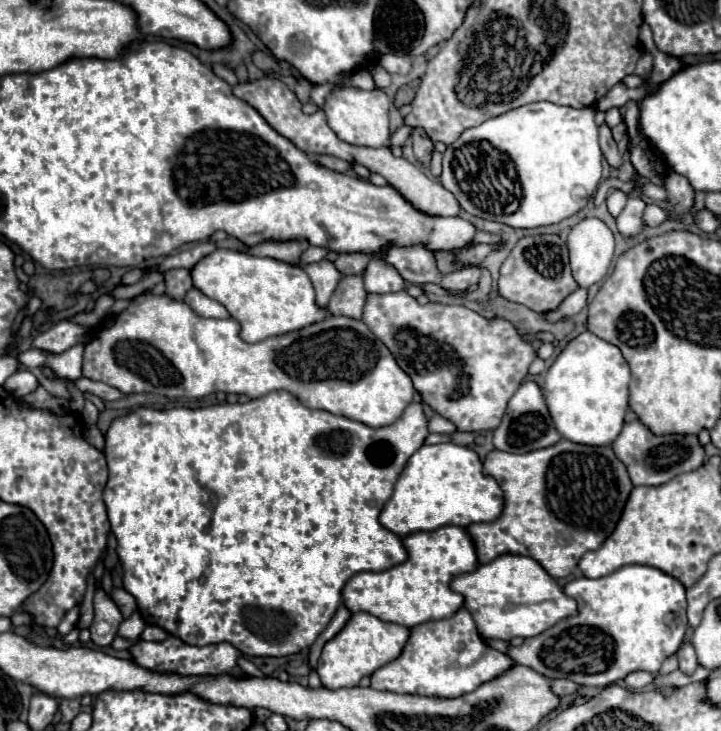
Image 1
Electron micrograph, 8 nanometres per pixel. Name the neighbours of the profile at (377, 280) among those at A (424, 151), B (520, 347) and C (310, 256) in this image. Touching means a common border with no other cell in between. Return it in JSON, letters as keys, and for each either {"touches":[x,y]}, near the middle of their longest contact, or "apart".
{"A":"apart","B":{"touches":[386,293]},"C":"apart"}

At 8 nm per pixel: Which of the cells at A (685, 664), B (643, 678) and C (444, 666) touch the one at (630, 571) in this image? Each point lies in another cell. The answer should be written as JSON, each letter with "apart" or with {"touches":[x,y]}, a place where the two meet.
{"A":{"touches":[680,646]},"B":{"touches":[639,670]},"C":{"touches":[510,658]}}

